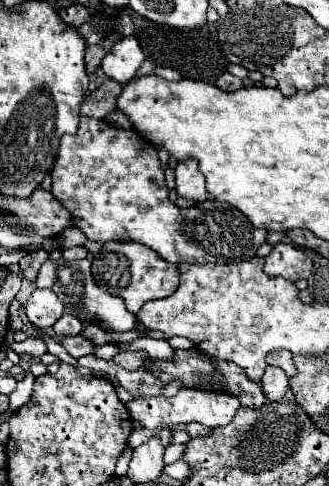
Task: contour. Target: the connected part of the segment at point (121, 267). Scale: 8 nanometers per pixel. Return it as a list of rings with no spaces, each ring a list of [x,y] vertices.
[[[104,242],[100,252],[94,254],[92,274],[98,286],[104,292],[122,298],[128,312],[132,314],[136,314],[148,300],[166,298],[178,288],[178,282],[180,282],[178,266],[168,264],[148,246],[138,244],[138,242]]]

